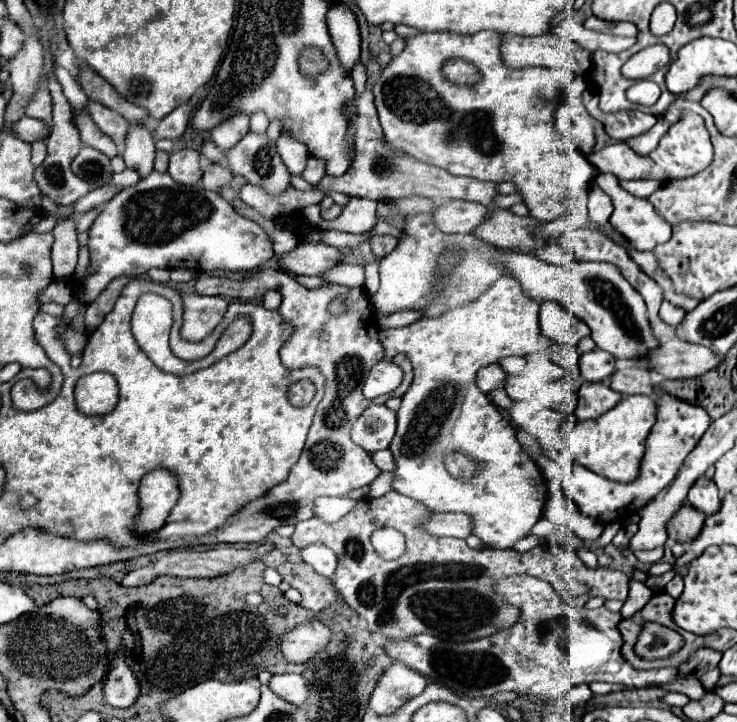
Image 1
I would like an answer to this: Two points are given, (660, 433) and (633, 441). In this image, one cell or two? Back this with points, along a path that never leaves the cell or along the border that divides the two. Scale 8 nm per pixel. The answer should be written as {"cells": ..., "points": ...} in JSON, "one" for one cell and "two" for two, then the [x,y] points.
{"cells":"two","points":[[639,468],[641,458],[644,456],[645,453],[646,439],[650,434],[650,429],[654,426],[654,423],[656,422],[656,406]]}

